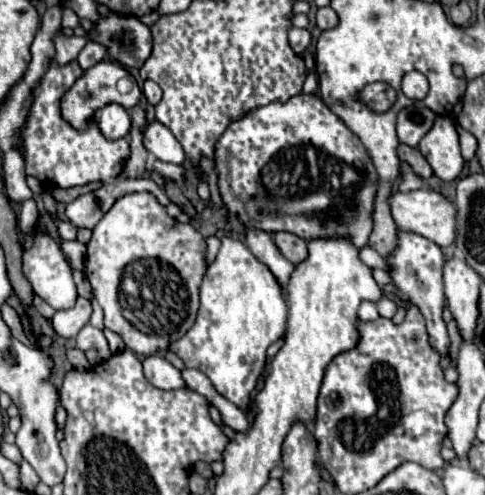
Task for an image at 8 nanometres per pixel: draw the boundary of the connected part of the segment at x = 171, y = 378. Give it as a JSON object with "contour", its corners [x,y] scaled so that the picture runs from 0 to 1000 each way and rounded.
{"contour":[[[328,713],[295,725],[295,754],[328,786],[369,786],[381,782],[373,754]]]}

